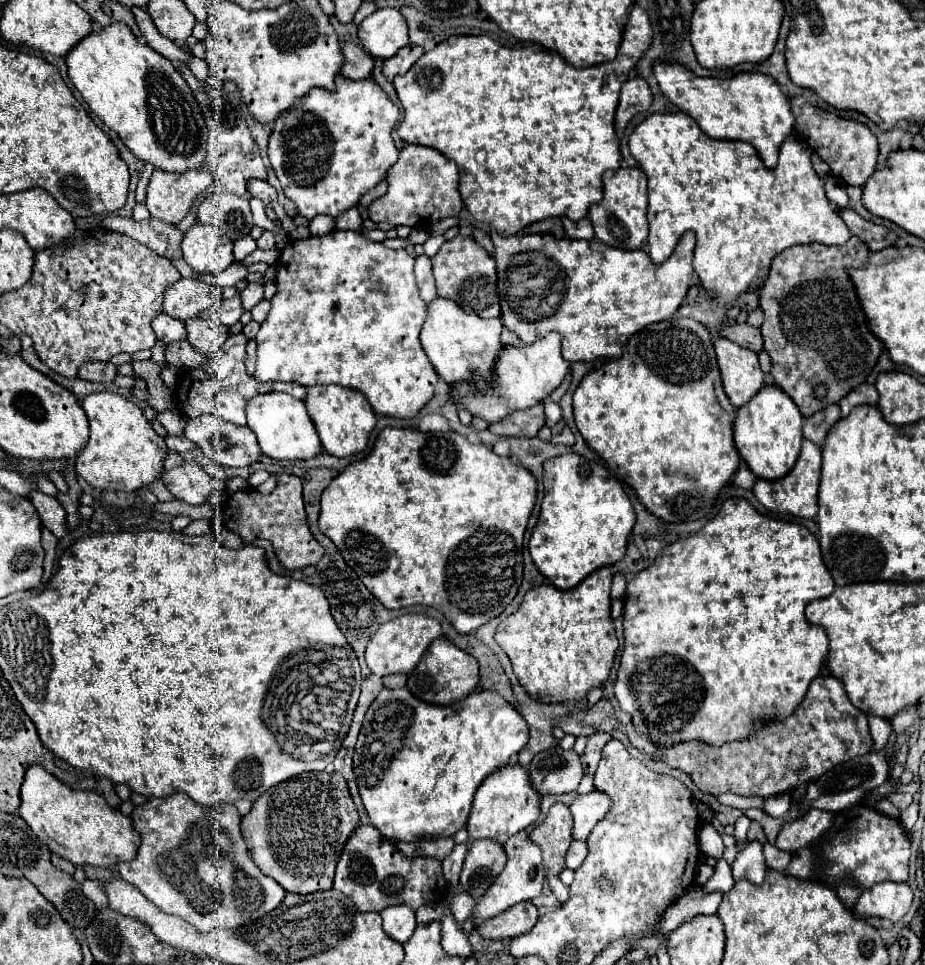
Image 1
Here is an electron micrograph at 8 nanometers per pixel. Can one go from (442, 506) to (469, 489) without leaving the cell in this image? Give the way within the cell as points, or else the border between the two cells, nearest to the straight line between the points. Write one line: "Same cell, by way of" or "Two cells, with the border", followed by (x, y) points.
Same cell, by way of (453, 490)

